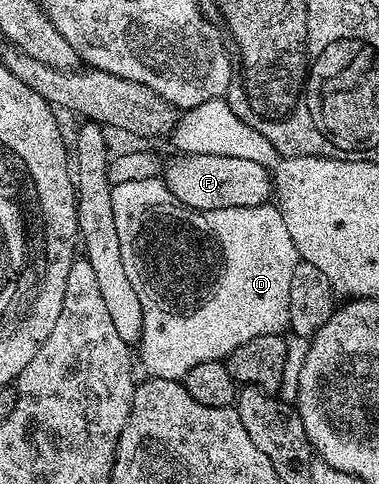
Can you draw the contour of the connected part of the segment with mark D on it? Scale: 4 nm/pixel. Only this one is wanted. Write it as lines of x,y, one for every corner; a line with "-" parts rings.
160,179
113,185
112,202
114,223
118,227
118,247
122,247
122,264
126,267
126,276
130,278
130,284
138,294
138,303
142,303
142,335
138,342
138,361
139,364
140,361
144,364
145,374
148,377
180,381
194,367
198,367
198,363
224,361
239,345
250,343
250,339
258,339
258,335
283,334
284,328
289,325
295,336
310,339
324,326
326,319
330,319
334,308
330,279
326,279
326,275
322,275
322,271
318,271
314,263
298,260
294,239
290,239
290,231
286,231
286,219
282,219
280,210
275,204
265,203
254,207
225,209
191,209
182,204

